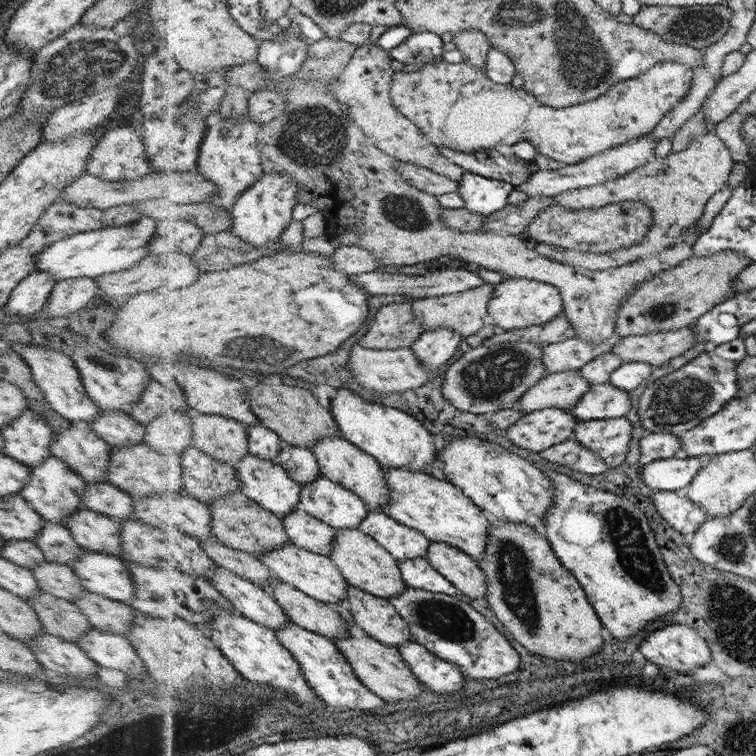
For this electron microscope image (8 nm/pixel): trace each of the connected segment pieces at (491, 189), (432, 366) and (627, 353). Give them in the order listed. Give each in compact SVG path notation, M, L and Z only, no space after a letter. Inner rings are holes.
M466 171L458 182L457 193L462 197L466 210L487 217L507 205L513 189L509 182Z
M439 326L434 330L424 332L411 347L423 366L434 372L434 376L436 376L440 366L444 366L460 350L462 339L464 339L463 335L458 334L455 330Z
M691 325L678 330L647 333L640 336L622 337L611 352L626 362L647 362L655 368L665 362L677 360L681 354L690 350L699 340Z

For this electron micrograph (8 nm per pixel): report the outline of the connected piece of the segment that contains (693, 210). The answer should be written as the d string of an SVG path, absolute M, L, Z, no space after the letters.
M711 130L708 134L703 134L695 138L685 150L681 152L670 152L665 158L654 158L652 161L644 164L644 166L640 166L636 170L626 173L624 176L606 181L605 183L558 193L553 197L554 204L571 209L598 208L610 203L622 203L627 200L642 201L652 209L654 220L652 221L651 229L647 232L647 236L643 240L637 242L634 246L613 250L612 252L584 253L579 250L568 250L567 248L546 243L537 243L534 248L540 254L547 255L554 262L570 264L587 269L588 271L608 270L628 264L629 262L634 262L635 260L658 255L665 248L672 246L672 243L685 231L686 227L695 224L701 218L706 202L710 200L710 197L720 192L724 186L727 186L728 174L730 174L730 170L732 170L734 164L735 162L732 160L730 149L726 147L720 137L715 135L714 130Z

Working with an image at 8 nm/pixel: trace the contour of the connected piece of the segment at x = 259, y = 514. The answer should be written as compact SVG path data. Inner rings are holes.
M242 490L230 492L222 499L210 503L212 512L213 532L218 539L236 550L253 553L254 556L263 556L269 550L292 543L288 535L284 519L281 519L272 510L249 498Z

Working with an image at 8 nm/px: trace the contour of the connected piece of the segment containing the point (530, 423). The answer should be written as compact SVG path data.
M546 408L522 415L503 432L512 444L542 452L573 438L578 422L580 420L569 409Z

